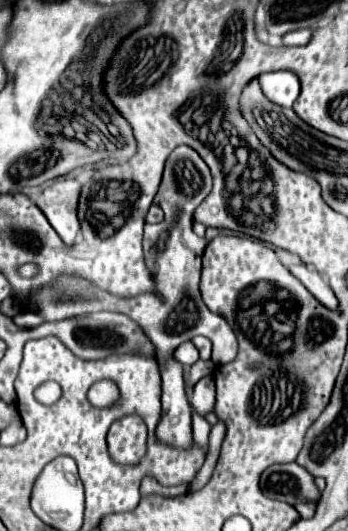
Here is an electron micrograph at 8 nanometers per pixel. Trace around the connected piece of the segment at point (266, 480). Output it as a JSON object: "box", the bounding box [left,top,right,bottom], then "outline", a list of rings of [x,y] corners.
{"box":[260,462,322,506],"outline":[[[296,462],[274,464],[264,470],[260,476],[260,488],[268,498],[282,500],[292,506],[298,502],[318,502],[322,496],[314,484],[314,476]]]}

